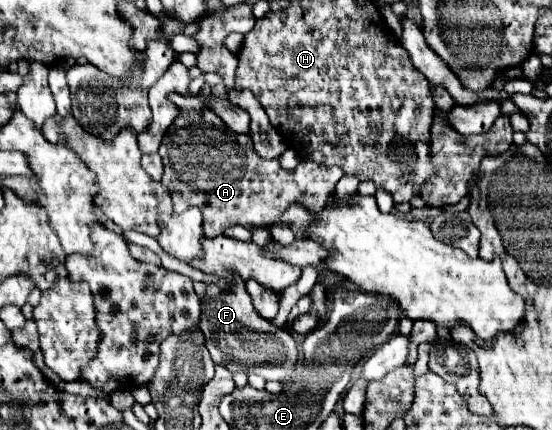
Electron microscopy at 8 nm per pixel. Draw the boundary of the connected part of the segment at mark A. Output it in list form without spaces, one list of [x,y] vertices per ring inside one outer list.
[[[212,142],[212,144],[162,144],[162,148],[158,150],[162,160],[164,160],[164,176],[162,176],[162,184],[170,190],[172,200],[174,200],[174,212],[182,212],[188,206],[198,206],[202,208],[206,218],[212,218],[212,232],[206,234],[208,238],[214,238],[218,234],[224,232],[224,228],[230,226],[244,226],[244,228],[252,228],[252,226],[272,226],[282,214],[284,210],[292,204],[298,202],[302,204],[308,212],[312,212],[312,208],[320,208],[320,204],[324,204],[324,200],[328,198],[328,192],[334,190],[336,182],[342,178],[342,169],[340,166],[322,166],[316,164],[312,160],[302,160],[298,164],[296,170],[288,172],[280,168],[278,158],[274,160],[264,160],[260,156],[256,156],[256,150],[252,148],[252,142],[248,142],[246,146],[238,144],[238,142]]]

